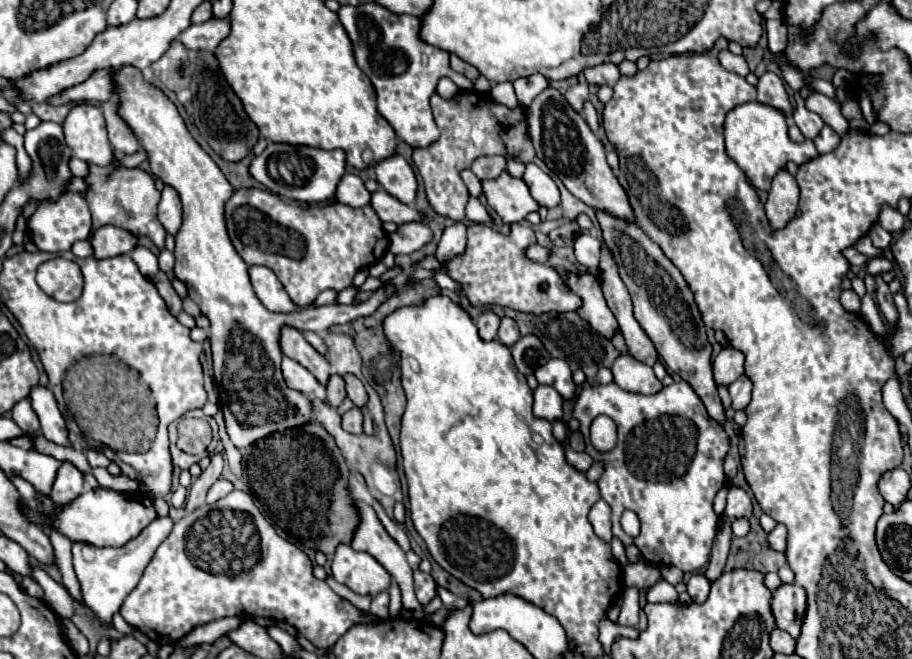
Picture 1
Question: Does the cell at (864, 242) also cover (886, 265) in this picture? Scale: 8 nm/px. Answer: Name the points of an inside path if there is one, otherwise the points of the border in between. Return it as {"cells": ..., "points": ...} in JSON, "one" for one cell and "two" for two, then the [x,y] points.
{"cells":"two","points":[[869,259],[877,258],[879,255],[882,256],[886,254]]}

